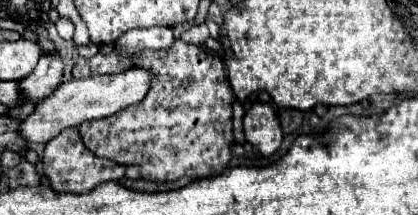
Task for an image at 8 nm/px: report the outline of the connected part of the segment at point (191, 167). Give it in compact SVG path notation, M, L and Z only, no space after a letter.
M177 38L169 50L147 50L133 58L121 58L117 52L79 58L73 76L89 78L97 74L116 74L129 66L153 70L155 80L147 96L125 112L95 122L83 122L79 132L85 146L99 158L109 158L119 164L139 164L141 174L151 180L177 180L181 176L203 178L219 174L231 160L231 104L235 100L233 90L225 80L223 60L215 54L207 54L201 46Z

